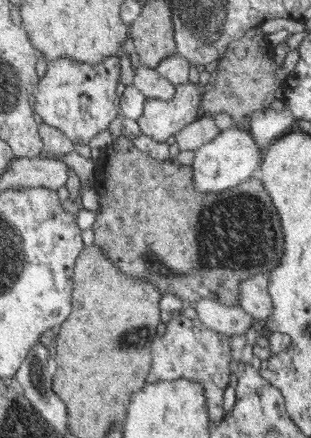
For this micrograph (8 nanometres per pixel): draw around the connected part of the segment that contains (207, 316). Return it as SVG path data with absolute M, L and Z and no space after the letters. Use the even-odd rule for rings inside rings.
M200 299L194 304L196 318L206 327L229 337L244 335L251 326L259 326L239 304L222 304L214 299Z

